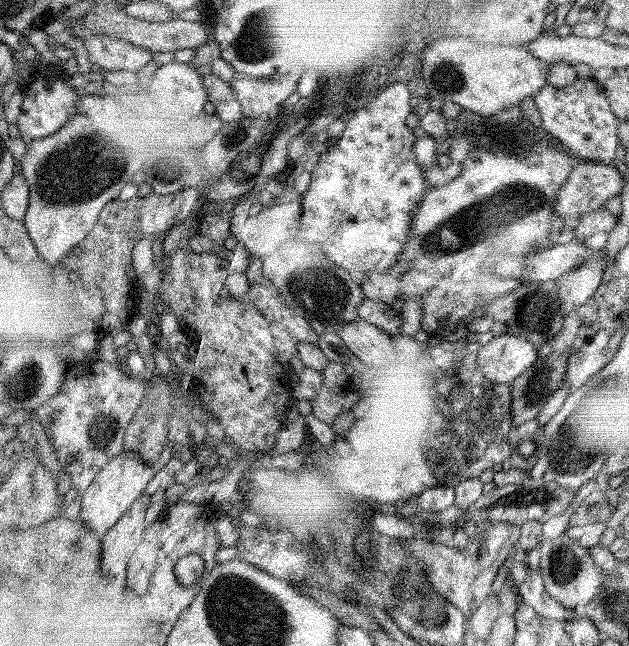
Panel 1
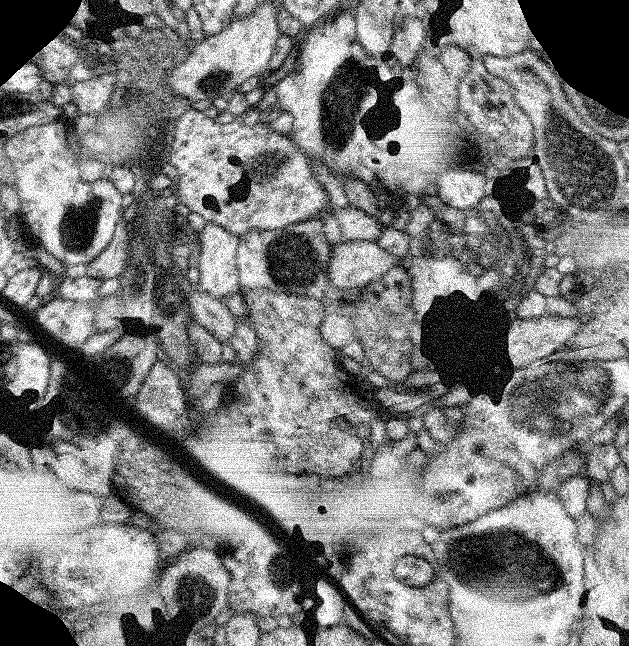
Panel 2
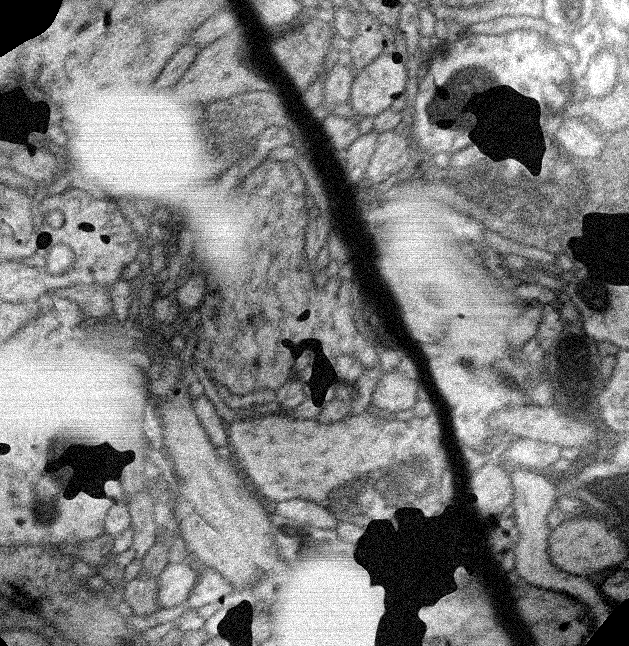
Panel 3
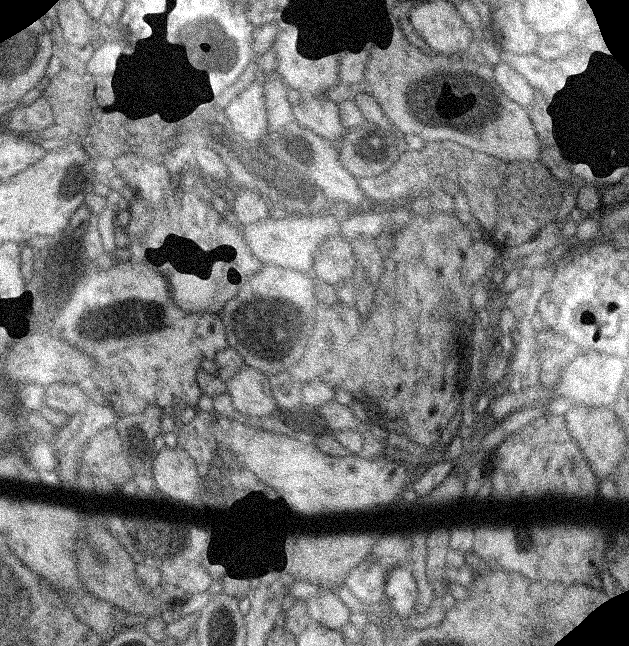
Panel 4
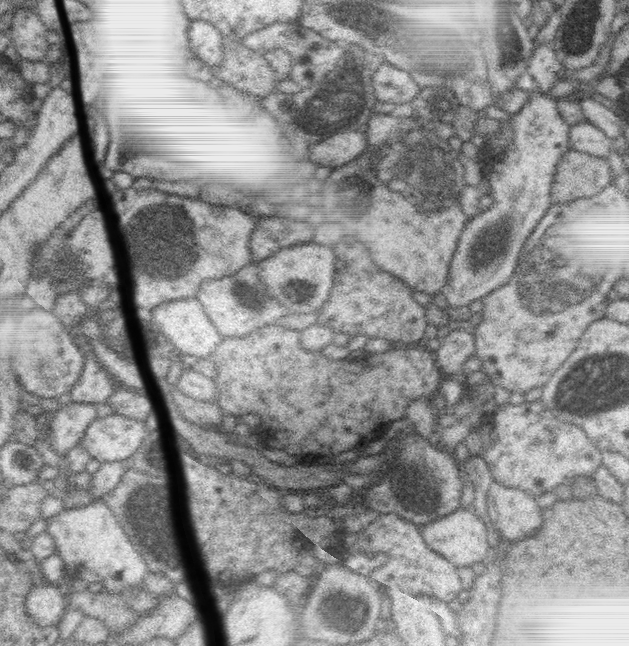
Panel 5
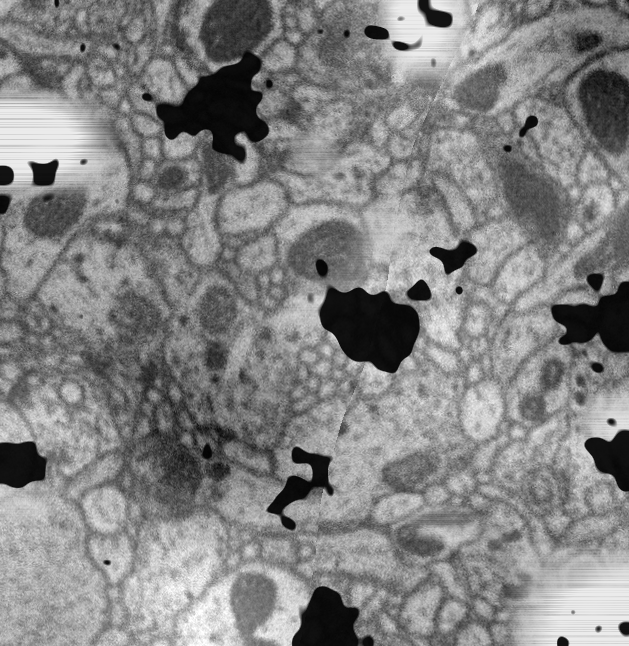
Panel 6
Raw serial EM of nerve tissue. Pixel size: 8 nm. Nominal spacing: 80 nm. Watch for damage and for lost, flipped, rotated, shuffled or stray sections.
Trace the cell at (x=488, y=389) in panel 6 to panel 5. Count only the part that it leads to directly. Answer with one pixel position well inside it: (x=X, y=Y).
(x=341, y=149)

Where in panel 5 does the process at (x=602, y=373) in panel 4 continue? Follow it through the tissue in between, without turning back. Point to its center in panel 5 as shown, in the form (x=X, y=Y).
(x=461, y=538)

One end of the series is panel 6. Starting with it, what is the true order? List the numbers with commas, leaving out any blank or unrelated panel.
6, 3, 4, 1, 2, 5

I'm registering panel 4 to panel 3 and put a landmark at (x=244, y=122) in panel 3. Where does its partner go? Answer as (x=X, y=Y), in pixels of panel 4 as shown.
(x=483, y=180)

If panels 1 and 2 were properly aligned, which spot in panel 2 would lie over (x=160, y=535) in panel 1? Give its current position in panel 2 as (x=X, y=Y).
(x=357, y=572)

